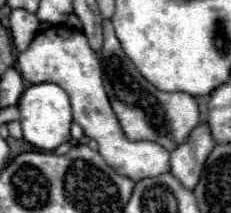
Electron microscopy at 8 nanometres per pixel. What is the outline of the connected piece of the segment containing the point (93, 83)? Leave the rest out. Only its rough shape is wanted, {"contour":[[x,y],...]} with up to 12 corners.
{"contour":[[55,24],[19,54],[27,82],[69,94],[73,120],[115,172],[169,170],[169,152],[125,136],[99,56],[79,28]]}

